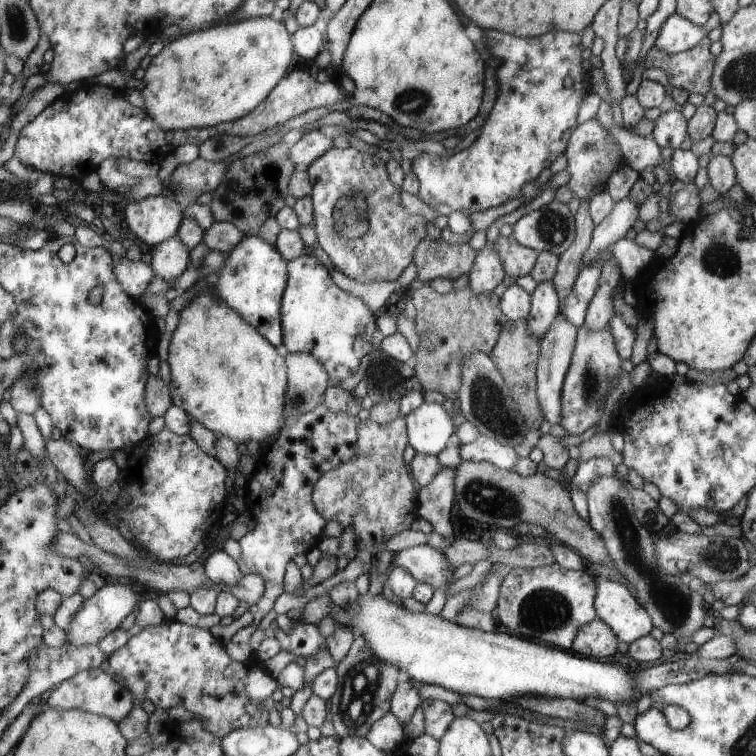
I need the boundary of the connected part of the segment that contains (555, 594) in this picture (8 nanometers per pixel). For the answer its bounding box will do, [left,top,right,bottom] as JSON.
[498,562,597,651]

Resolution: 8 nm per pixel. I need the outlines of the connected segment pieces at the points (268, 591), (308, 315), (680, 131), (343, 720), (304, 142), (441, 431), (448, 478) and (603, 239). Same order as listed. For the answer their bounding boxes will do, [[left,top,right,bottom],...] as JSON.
[[225,403,360,662],[281,254,376,387],[651,107,689,149],[328,632,402,738],[291,130,334,168],[403,403,455,455],[417,468,457,541],[584,196,639,265]]

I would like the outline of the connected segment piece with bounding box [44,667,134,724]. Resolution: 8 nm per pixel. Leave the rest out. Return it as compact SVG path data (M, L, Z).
M100 667L82 670L74 676L63 680L45 695L45 700L50 708L60 710L81 710L90 714L111 718L114 722L124 721L134 710L132 696L124 686L121 686L110 674L101 670Z

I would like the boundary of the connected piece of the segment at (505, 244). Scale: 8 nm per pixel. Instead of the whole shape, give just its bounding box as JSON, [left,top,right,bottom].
[496,236,540,279]

